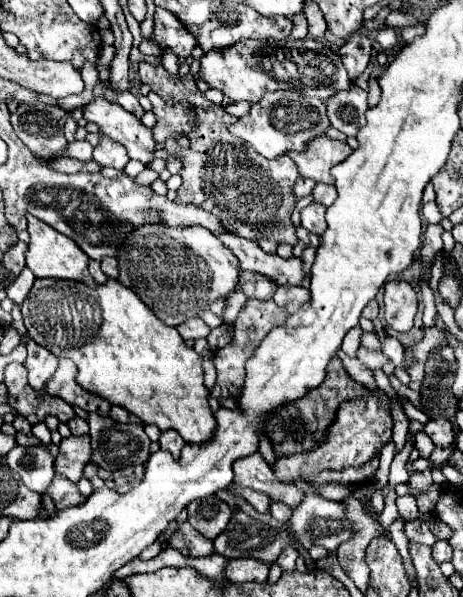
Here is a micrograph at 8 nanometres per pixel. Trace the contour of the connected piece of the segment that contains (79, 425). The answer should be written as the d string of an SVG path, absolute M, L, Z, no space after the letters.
M80 416L72 418L72 420L68 422L68 428L70 428L70 432L72 432L74 436L84 436L84 434L88 434L88 422L86 422L84 418L80 418Z

